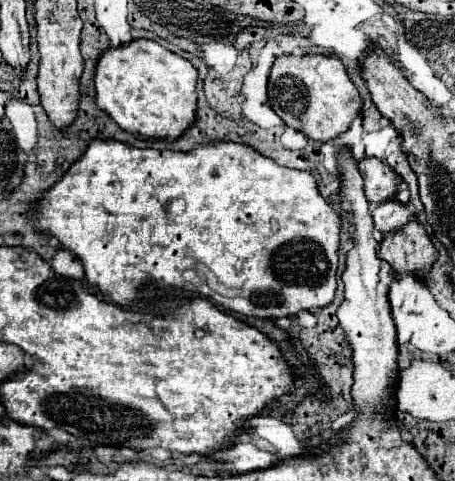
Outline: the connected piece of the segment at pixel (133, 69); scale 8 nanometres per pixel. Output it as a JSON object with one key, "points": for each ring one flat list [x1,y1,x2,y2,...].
{"points":[[152,39,108,47,96,61,96,105,124,131,142,137,180,137,194,121,198,71,192,63]]}

